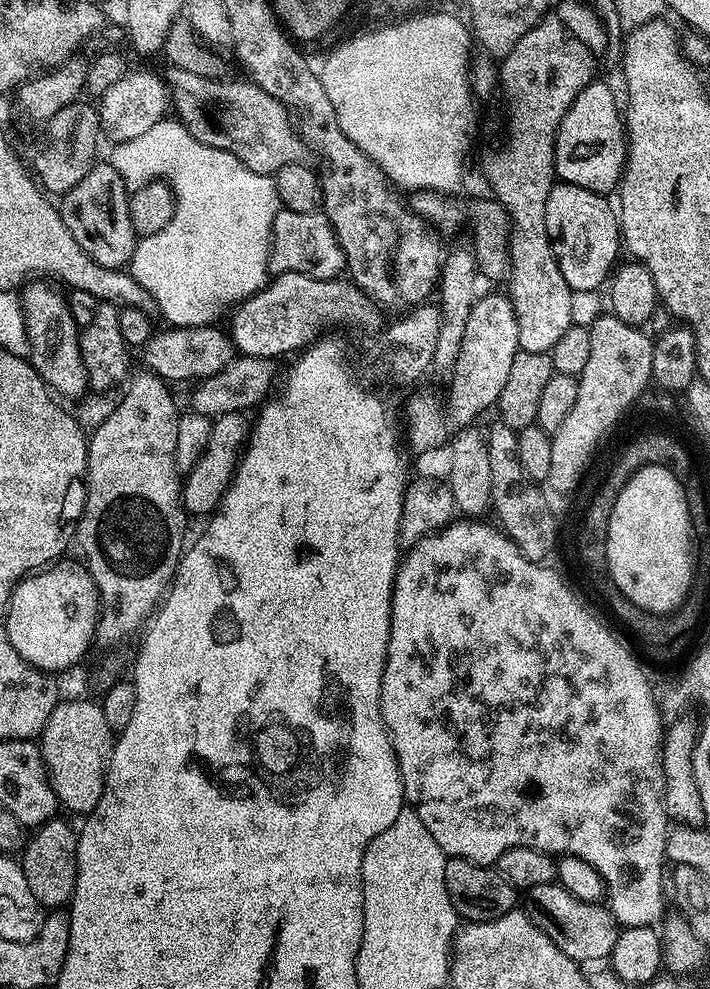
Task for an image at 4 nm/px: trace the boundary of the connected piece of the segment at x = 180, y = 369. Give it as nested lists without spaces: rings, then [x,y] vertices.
[[[203,324],[197,328],[165,327],[165,332],[157,331],[144,345],[142,355],[147,371],[157,372],[163,380],[192,380],[199,382],[221,372],[234,359],[234,343],[231,335],[220,326]]]

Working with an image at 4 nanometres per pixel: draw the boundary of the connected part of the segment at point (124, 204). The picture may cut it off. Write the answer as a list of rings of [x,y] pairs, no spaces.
[[[98,162],[90,174],[74,186],[74,190],[58,200],[60,217],[62,222],[66,222],[66,230],[74,234],[74,242],[78,242],[78,246],[86,250],[94,262],[107,268],[123,269],[131,261],[132,251],[136,248],[138,237],[130,222],[129,195],[128,185],[122,174],[114,170],[112,163]]]

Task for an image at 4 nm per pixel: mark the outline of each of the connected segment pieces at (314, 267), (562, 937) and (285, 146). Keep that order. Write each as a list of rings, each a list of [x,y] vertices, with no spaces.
[[[281,207],[274,218],[272,246],[268,254],[268,267],[273,273],[293,272],[306,274],[319,280],[335,280],[345,271],[346,265],[342,246],[324,217],[323,211],[298,214],[294,210]]]
[[[560,883],[543,884],[527,889],[528,905],[526,911],[538,926],[571,960],[583,962],[586,960],[607,961],[614,950],[614,942],[618,942],[621,925],[612,917],[612,909],[603,903],[591,904],[582,902],[582,898],[574,898],[570,890]]]
[[[181,68],[175,69],[171,73],[170,76],[170,100],[174,105],[174,112],[176,108],[175,115],[178,117],[181,124],[187,126],[192,134],[194,134],[194,138],[198,138],[198,142],[202,142],[206,146],[214,146],[215,148],[221,148],[222,150],[226,150],[230,154],[234,154],[245,166],[247,166],[250,170],[254,170],[258,174],[262,174],[263,176],[272,176],[278,170],[282,170],[282,166],[286,166],[287,164],[299,164],[301,163],[302,157],[300,156],[304,152],[304,148],[306,149],[306,141],[303,135],[298,131],[297,125],[294,123],[293,117],[290,115],[289,109],[284,107],[282,102],[278,102],[278,98],[274,98],[270,94],[266,94],[266,90],[262,90],[258,87],[257,84],[253,84],[251,79],[244,78],[244,80],[216,80],[220,78],[213,78],[211,75],[205,74],[199,76],[198,74],[190,74],[186,70],[182,70]]]

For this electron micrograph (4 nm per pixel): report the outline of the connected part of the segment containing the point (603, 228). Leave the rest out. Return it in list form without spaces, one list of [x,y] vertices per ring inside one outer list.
[[[563,182],[553,183],[546,198],[548,240],[556,255],[556,265],[562,270],[562,278],[566,278],[573,293],[592,292],[600,283],[603,285],[617,263],[616,255],[622,252],[618,212],[613,205],[612,208],[608,205],[608,200],[607,195]]]

